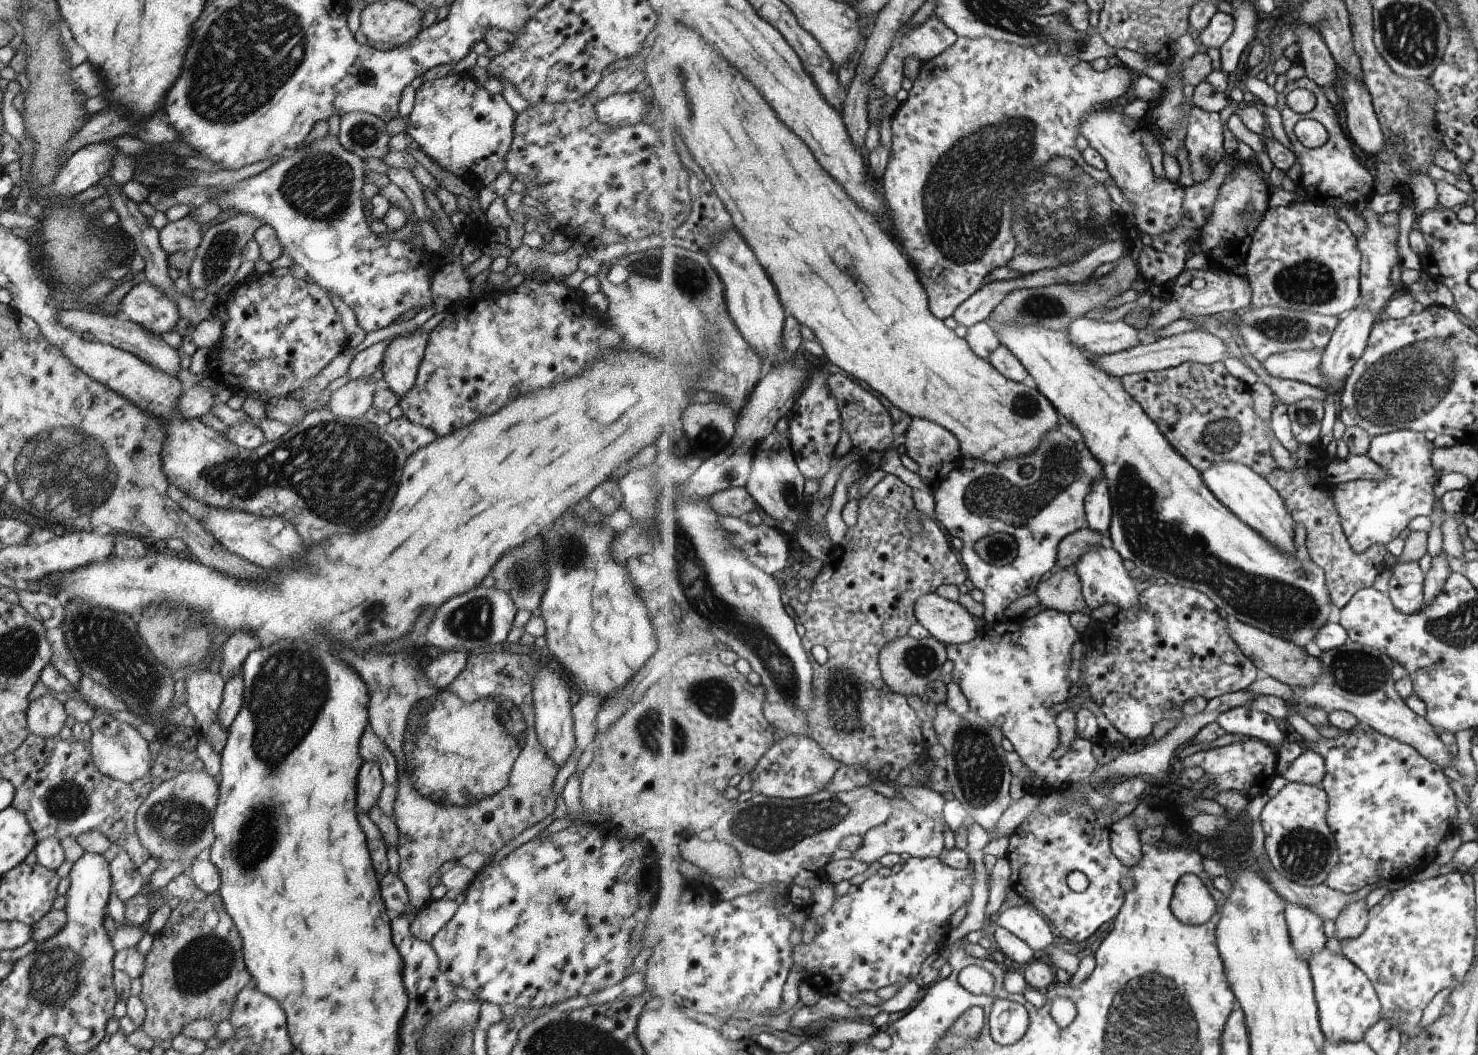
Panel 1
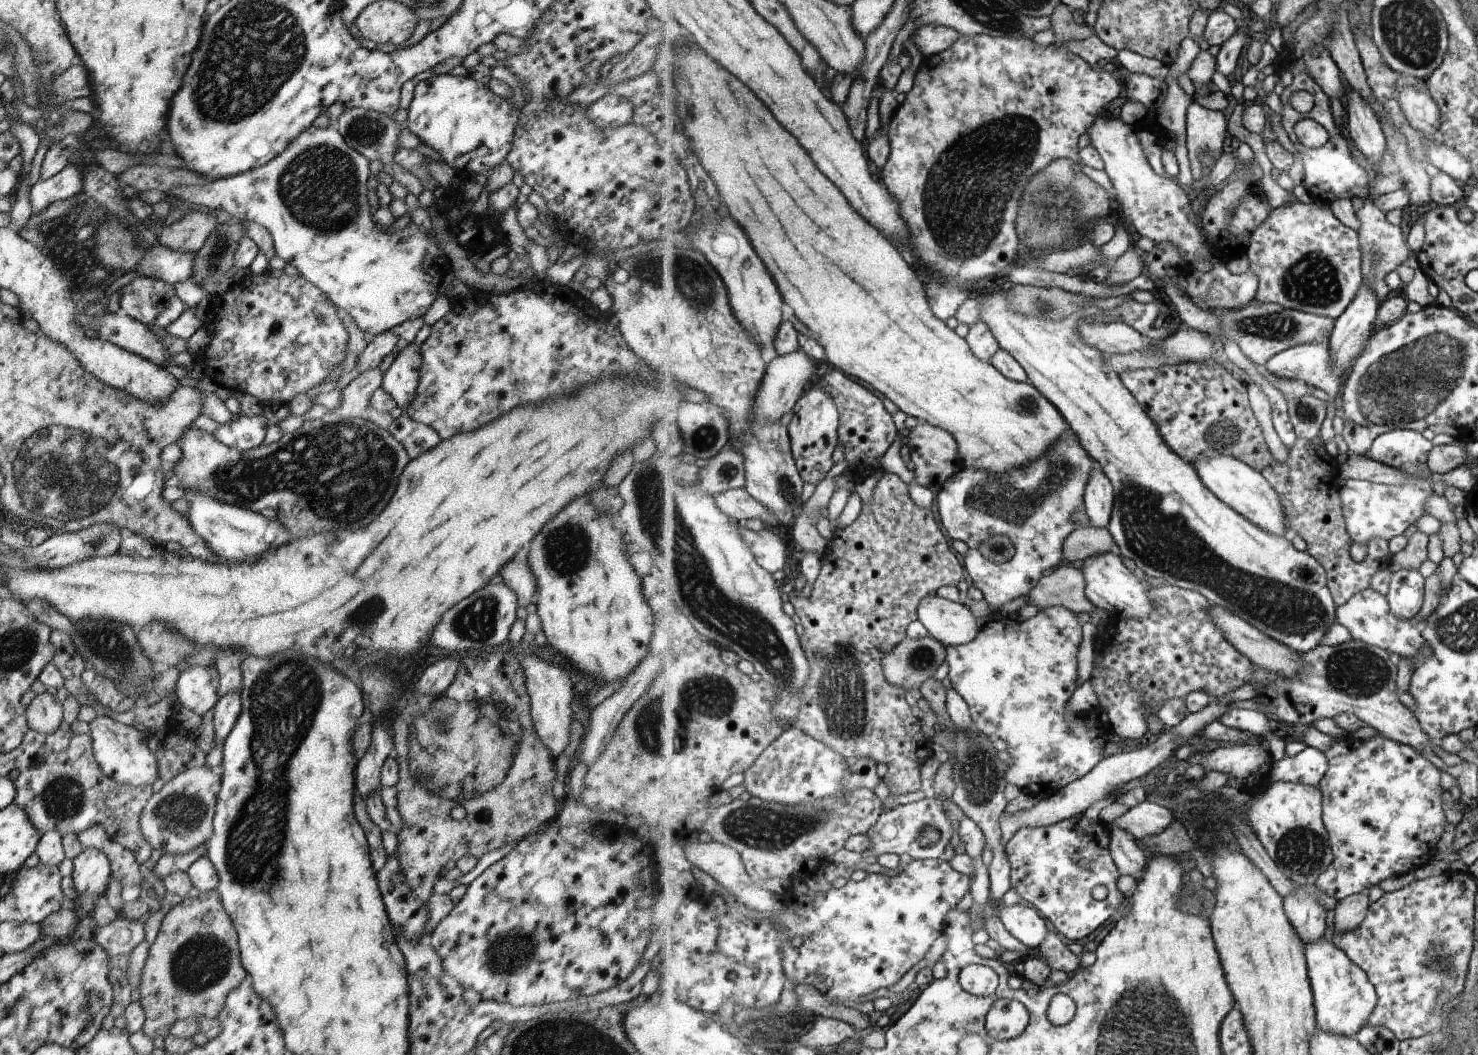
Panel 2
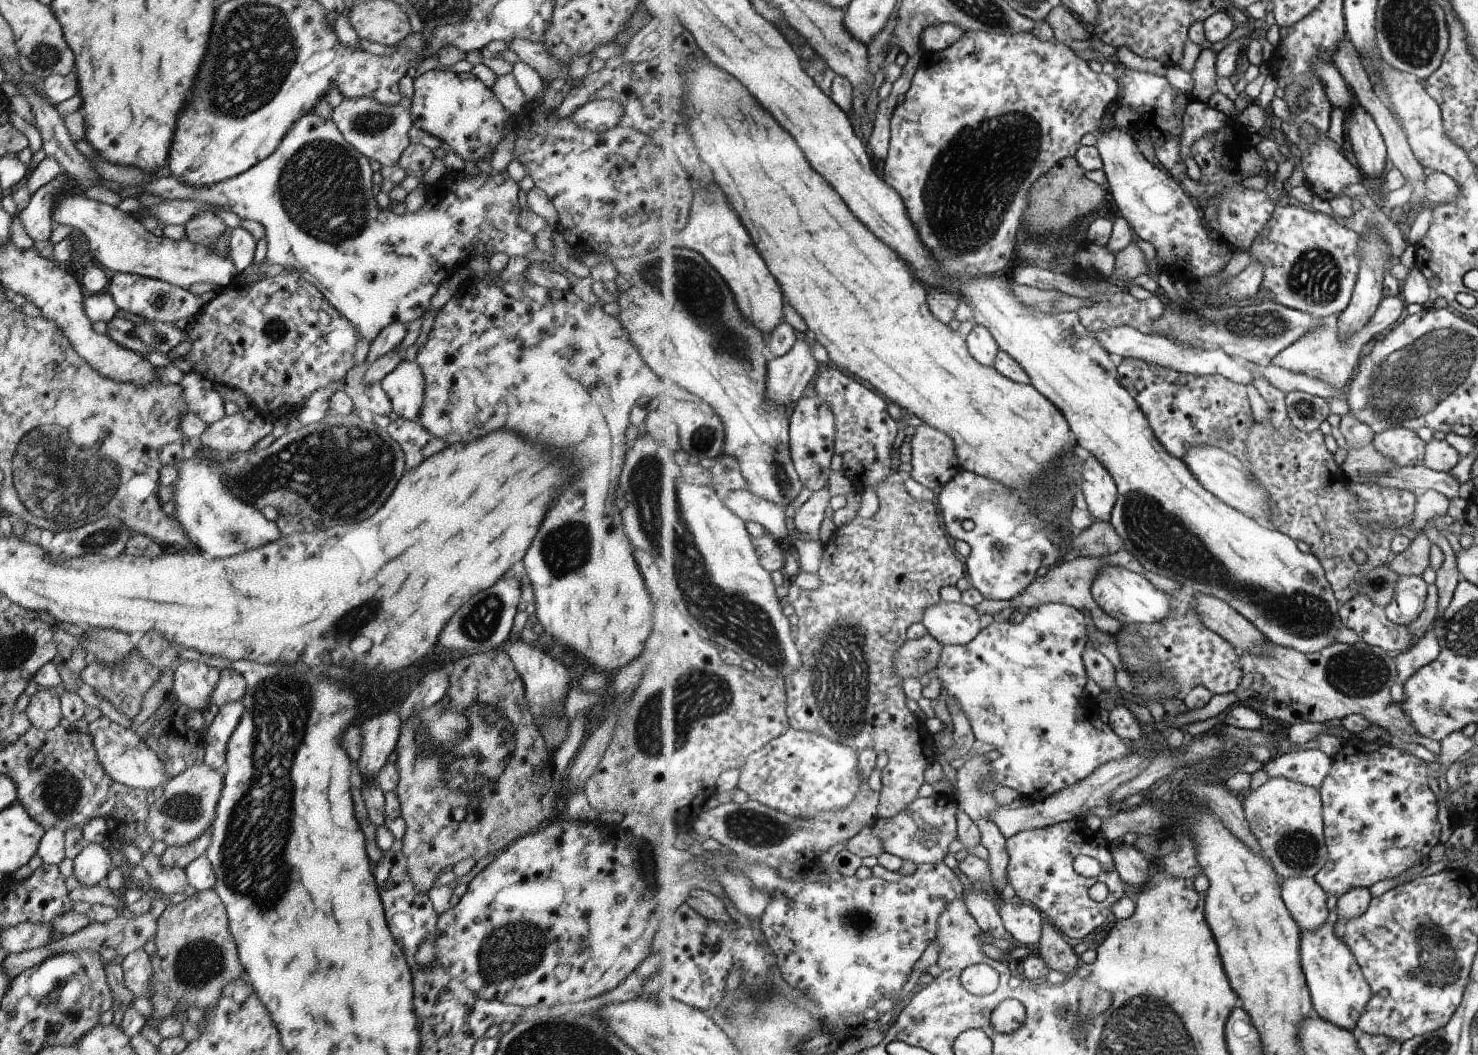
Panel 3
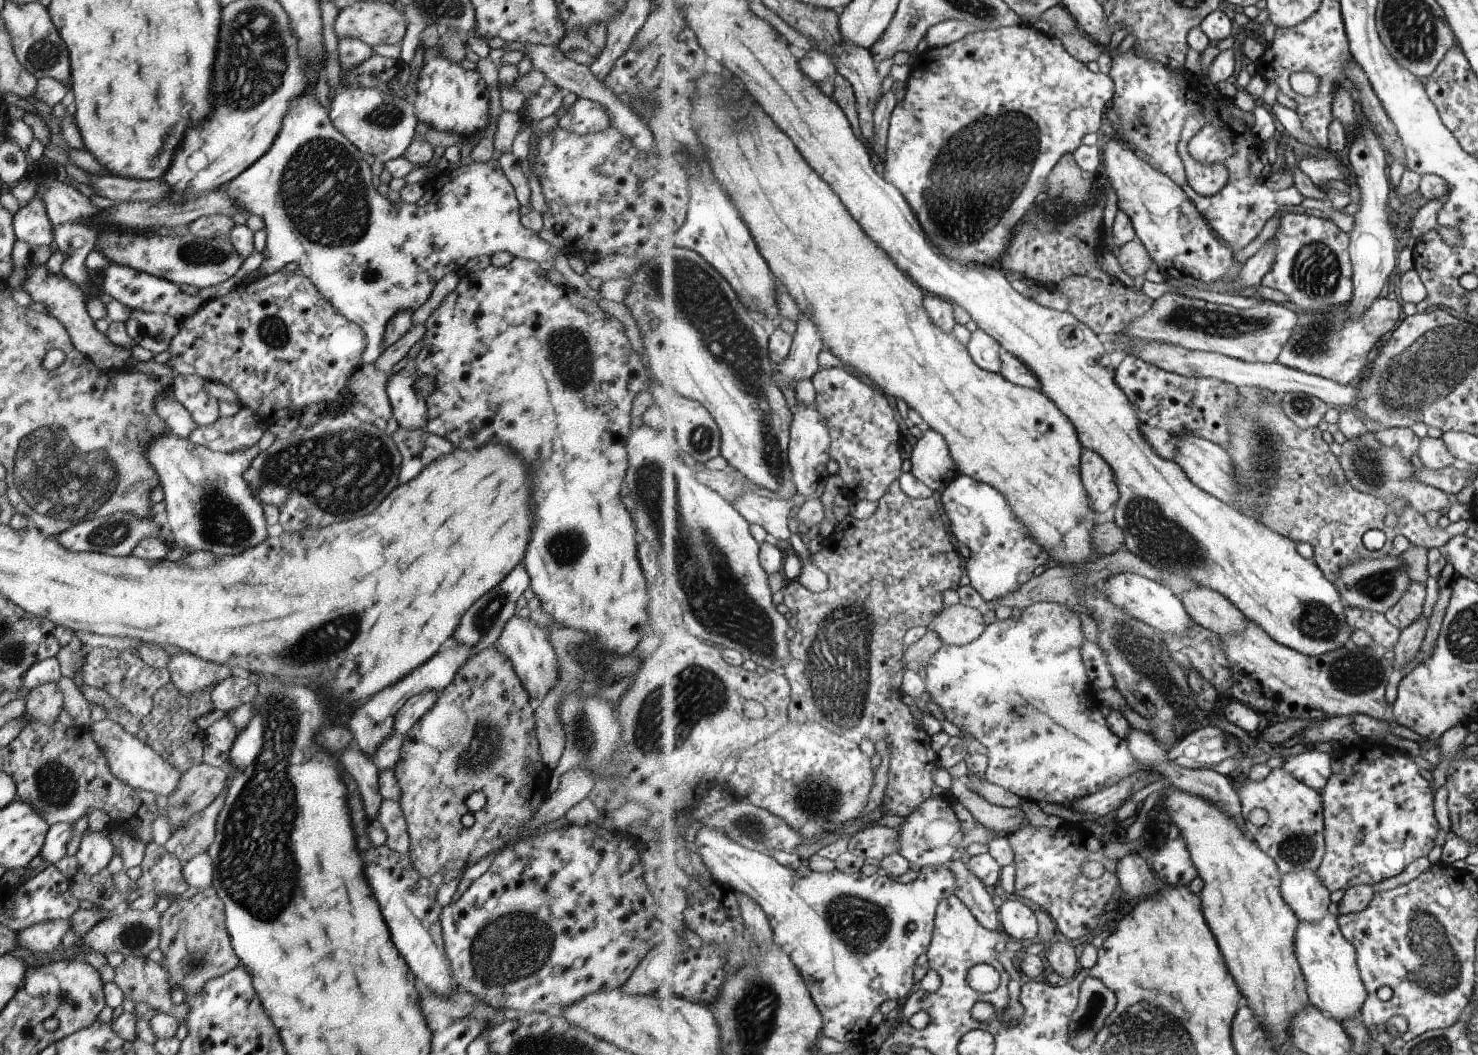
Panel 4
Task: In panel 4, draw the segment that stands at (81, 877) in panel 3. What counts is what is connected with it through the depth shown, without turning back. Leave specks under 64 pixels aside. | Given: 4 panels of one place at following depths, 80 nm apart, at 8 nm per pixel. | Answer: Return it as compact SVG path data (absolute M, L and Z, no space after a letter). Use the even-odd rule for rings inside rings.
M86 828L77 852L74 854L77 871L87 876L96 875L106 868L113 854L114 850L108 838L107 830L94 833Z

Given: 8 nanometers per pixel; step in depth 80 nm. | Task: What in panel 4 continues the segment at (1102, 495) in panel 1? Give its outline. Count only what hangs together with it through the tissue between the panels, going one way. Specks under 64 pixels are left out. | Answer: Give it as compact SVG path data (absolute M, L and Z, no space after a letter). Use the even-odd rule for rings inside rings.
M1085 450L1082 454L1082 481L1090 498L1092 508L1107 512L1119 500L1119 485L1112 466L1095 451Z

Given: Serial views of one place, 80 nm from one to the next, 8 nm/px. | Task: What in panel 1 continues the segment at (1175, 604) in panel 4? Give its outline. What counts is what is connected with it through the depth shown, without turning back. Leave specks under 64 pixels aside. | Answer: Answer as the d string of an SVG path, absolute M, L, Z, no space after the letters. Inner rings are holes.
M1101 544L1097 549L1088 550L1075 564L1075 569L1081 577L1081 594L1089 610L1095 610L1103 604L1113 603L1121 609L1136 609L1143 586L1139 581L1129 576L1129 571L1123 564L1121 553L1111 544Z

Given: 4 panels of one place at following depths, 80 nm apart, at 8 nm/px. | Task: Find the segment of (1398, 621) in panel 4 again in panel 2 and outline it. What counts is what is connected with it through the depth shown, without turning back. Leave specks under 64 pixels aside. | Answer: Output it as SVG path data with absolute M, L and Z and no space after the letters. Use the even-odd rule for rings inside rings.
M1403 569L1393 573L1387 597L1390 609L1397 618L1417 618L1425 595L1426 578L1422 572Z

